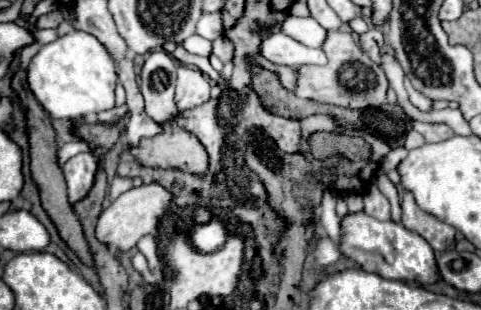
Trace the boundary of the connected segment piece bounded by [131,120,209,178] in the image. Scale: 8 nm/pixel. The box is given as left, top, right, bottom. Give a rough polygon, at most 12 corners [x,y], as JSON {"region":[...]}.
{"region":[[175,120],[131,152],[143,166],[203,178],[205,146]]}

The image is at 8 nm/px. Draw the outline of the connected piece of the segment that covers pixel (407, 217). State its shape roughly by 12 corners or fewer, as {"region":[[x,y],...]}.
{"region":[[405,192],[401,224],[443,252],[455,228],[435,220]]}

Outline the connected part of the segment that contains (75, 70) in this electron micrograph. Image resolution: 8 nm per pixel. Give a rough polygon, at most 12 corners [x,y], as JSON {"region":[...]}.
{"region":[[93,34],[41,46],[27,82],[57,120],[115,106],[115,62]]}

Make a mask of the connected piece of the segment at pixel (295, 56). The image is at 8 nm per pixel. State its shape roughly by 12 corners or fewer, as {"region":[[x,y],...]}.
{"region":[[283,32],[263,38],[261,52],[293,68],[327,64],[321,48],[309,48]]}

